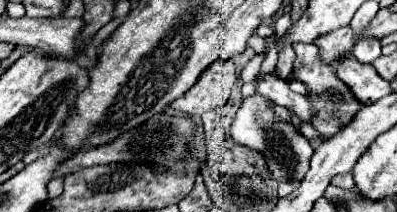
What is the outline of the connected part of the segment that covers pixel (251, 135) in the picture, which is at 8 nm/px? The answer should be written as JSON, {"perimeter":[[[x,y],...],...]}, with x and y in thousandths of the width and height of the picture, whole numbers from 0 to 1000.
{"perimeter":[[[637,448],[612,476],[612,495],[597,533],[597,561],[587,571],[582,646],[592,656],[592,675],[622,684],[622,693],[662,722],[688,844],[703,863],[738,854],[738,873],[748,882],[778,797],[778,750],[788,731],[788,693],[758,627],[743,618],[743,599],[733,580],[693,571],[693,533],[683,524],[683,505],[662,448]]]}

